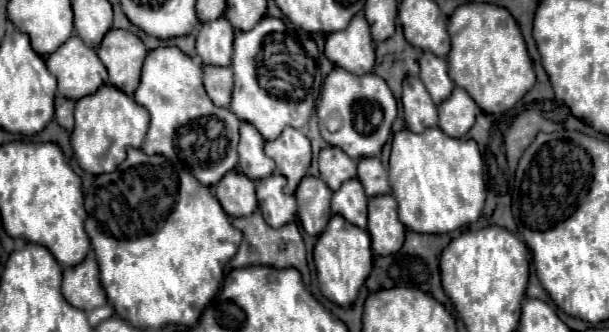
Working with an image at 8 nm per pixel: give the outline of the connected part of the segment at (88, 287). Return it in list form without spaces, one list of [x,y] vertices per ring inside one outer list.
[[[89,254],[79,266],[63,268],[61,292],[71,306],[85,312],[107,304],[107,296],[101,288],[99,270],[93,254]]]

